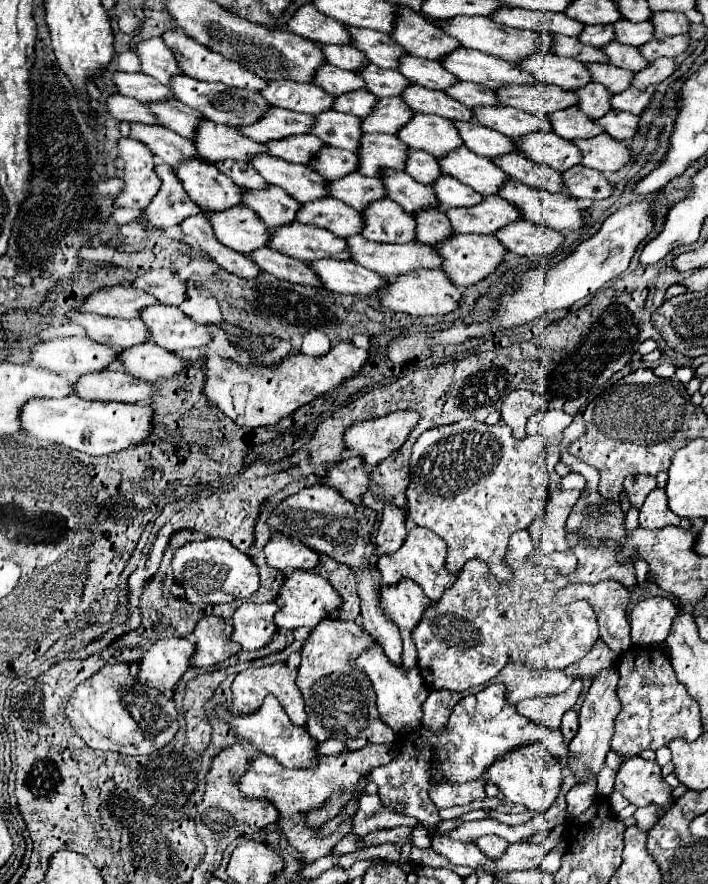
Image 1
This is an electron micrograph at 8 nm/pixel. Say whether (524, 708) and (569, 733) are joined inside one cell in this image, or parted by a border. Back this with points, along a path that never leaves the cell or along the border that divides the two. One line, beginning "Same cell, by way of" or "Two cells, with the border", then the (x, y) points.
Two cells, with the border (559, 728), (565, 711), (568, 711), (569, 709), (573, 708)

